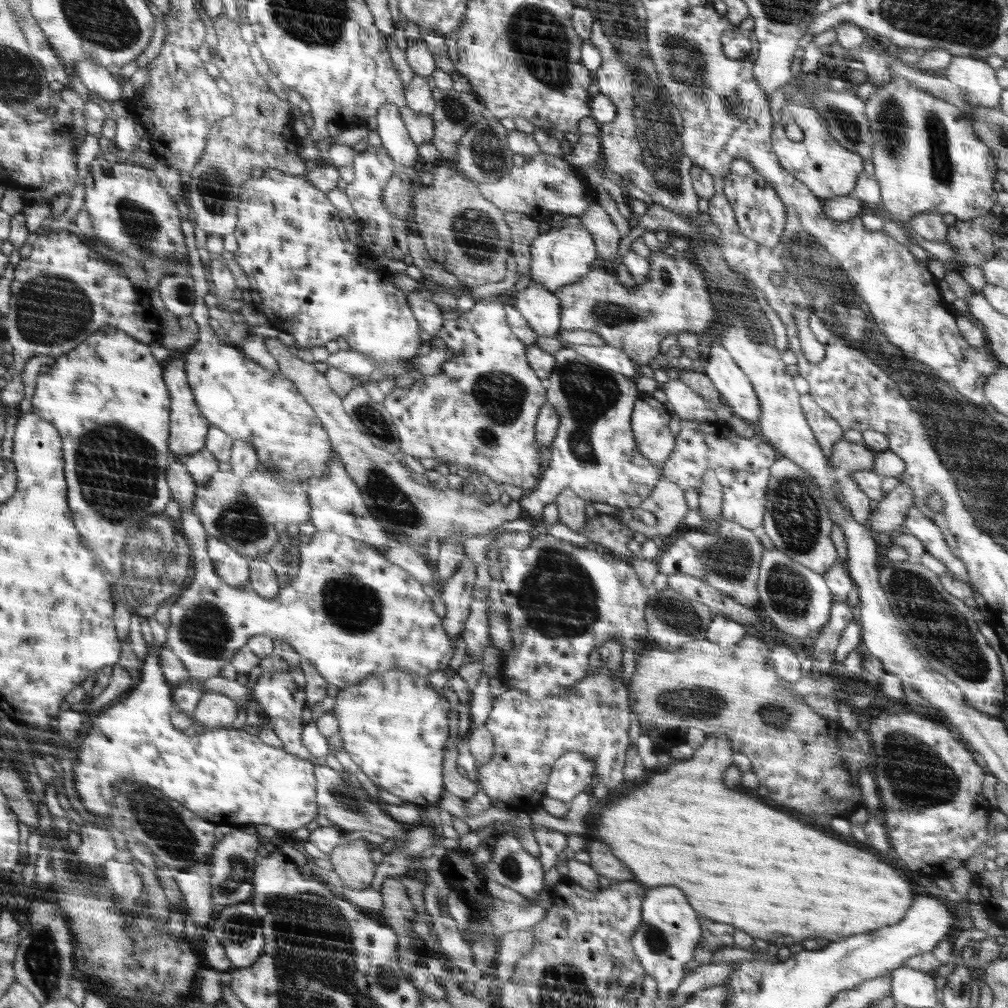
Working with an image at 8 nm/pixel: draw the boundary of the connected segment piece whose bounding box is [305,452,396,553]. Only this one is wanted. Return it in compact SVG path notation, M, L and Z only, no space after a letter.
M334 452L330 459L329 468L324 473L324 477L320 478L320 481L308 481L306 484L307 489L305 491L309 495L309 503L312 506L309 514L312 526L317 531L334 531L352 537L354 540L370 545L380 553L394 548L396 541L389 534L386 534L383 524L380 524L380 521L376 520L374 515L370 514L370 511L365 507L360 490L352 478L348 477L340 456Z

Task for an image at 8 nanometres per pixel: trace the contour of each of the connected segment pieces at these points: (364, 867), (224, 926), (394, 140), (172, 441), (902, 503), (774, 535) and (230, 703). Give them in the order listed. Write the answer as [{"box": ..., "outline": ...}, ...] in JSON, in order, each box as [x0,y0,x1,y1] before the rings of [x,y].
[{"box":[329,839,374,891],"outline":[[[356,839],[350,843],[340,844],[329,854],[332,872],[340,876],[344,887],[362,891],[370,887],[374,878],[374,862],[370,860],[372,843]]]},{"box":[211,902,264,969],"outline":[[[250,902],[239,903],[234,906],[227,906],[220,913],[216,914],[211,923],[211,933],[220,941],[220,945],[230,958],[232,969],[248,968],[262,956],[264,952],[264,931],[256,918],[256,911]]]},{"box":[376,104,419,169],"outline":[[[383,104],[376,116],[378,122],[376,132],[380,136],[383,148],[398,169],[401,166],[418,169],[419,147],[410,138],[399,110],[395,104]]]},{"box":[164,354,209,464],"outline":[[[180,354],[164,368],[164,384],[166,384],[170,395],[169,456],[172,459],[180,459],[182,464],[185,464],[184,455],[194,454],[198,450],[205,449],[209,430],[209,423],[201,414],[201,410],[198,410],[196,398],[192,394],[187,380],[184,355]]]},{"box":[867,483,914,534],"outline":[[[899,483],[898,487],[886,493],[878,504],[874,504],[867,525],[875,534],[891,533],[902,526],[907,510],[914,504],[913,493],[906,485]]]},{"box":[762,456,838,575],"outline":[[[778,456],[770,467],[762,529],[776,549],[788,556],[790,561],[823,575],[837,562],[838,556],[830,539],[833,522],[828,516],[827,504],[821,492],[814,479],[806,475],[795,462]]]},{"box":[192,691,238,728],"outline":[[[206,691],[201,702],[192,713],[195,722],[204,724],[204,728],[228,728],[228,724],[232,724],[238,714],[236,702],[220,692]]]}]

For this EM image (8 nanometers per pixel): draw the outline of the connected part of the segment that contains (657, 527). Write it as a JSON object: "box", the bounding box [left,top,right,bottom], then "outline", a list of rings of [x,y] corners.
{"box":[613,479,690,539],"outline":[[[667,479],[659,480],[646,500],[643,500],[637,507],[621,509],[613,516],[630,530],[645,534],[647,538],[662,536],[666,539],[671,532],[683,527],[683,518],[690,509],[684,498],[684,493],[682,488]]]}

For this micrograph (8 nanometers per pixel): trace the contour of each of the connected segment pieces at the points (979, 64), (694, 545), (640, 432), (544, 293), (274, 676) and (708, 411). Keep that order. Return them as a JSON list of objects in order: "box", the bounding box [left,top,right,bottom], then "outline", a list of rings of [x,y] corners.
[{"box":[941,56,1003,107],"outline":[[[953,56],[952,62],[941,74],[964,90],[975,103],[987,107],[998,106],[1003,88],[996,80],[996,70],[985,60]]]},{"box":[656,519,764,608],"outline":[[[721,519],[715,525],[701,530],[684,528],[684,533],[674,544],[666,543],[656,558],[658,572],[670,576],[676,572],[689,574],[704,584],[727,594],[732,600],[748,608],[758,604],[757,580],[764,547],[759,540],[759,532],[744,528],[737,522]]]},{"box":[631,394,676,471],"outline":[[[640,394],[634,402],[631,430],[636,450],[661,471],[676,448],[675,436],[669,430],[671,416],[652,394]]]},{"box":[512,282,560,337],"outline":[[[531,282],[512,296],[516,310],[538,336],[556,337],[560,331],[560,299],[541,282]]]},{"box":[253,672,316,761],"outline":[[[266,672],[256,681],[253,689],[255,701],[262,709],[265,722],[276,733],[281,740],[282,746],[288,754],[298,758],[307,758],[316,761],[302,742],[301,732],[304,723],[302,722],[302,711],[305,705],[305,691],[299,688],[292,679],[290,672]]]},{"box":[663,380,717,424],"outline":[[[669,380],[663,384],[667,402],[672,404],[673,412],[680,419],[700,422],[701,424],[717,424],[716,411],[706,405],[706,401],[683,382]]]}]

